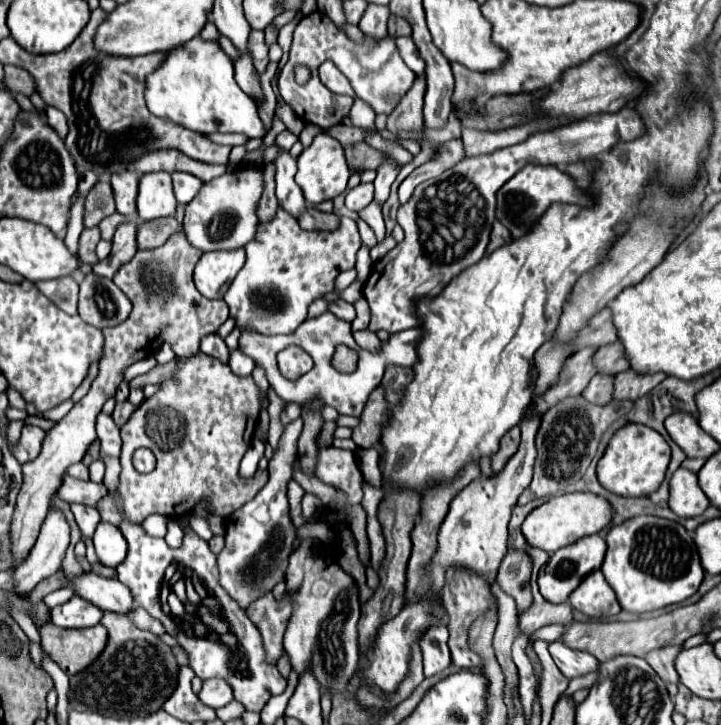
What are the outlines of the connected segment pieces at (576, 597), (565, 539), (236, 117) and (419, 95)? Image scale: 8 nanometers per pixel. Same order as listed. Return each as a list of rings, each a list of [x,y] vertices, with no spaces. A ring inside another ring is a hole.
[[[594,571],[590,573],[570,595],[570,603],[576,611],[592,617],[592,619],[600,619],[600,617],[608,617],[608,615],[616,615],[622,607],[616,601],[614,589],[608,585],[608,581],[604,579],[602,571]]]
[[[566,493],[530,511],[526,521],[522,523],[522,535],[530,547],[538,547],[546,553],[554,553],[566,545],[572,545],[582,537],[598,533],[610,523],[610,519],[612,519],[612,507],[602,497],[594,493]]]
[[[194,37],[182,47],[172,49],[166,59],[146,77],[146,91],[144,91],[146,107],[152,115],[168,119],[176,125],[182,125],[190,131],[198,133],[242,133],[246,137],[264,137],[264,127],[258,117],[258,111],[248,95],[242,95],[234,79],[234,61],[228,57],[216,41],[206,41],[202,37]]]
[[[422,77],[414,81],[410,91],[400,99],[398,107],[388,117],[388,131],[398,135],[402,131],[406,133],[420,133],[424,129],[424,91],[426,83],[422,83]]]

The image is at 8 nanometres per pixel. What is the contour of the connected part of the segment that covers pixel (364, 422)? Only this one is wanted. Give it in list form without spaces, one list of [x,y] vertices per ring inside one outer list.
[[[376,387],[376,391],[370,395],[364,413],[360,415],[360,423],[352,429],[352,441],[362,447],[374,447],[380,439],[380,425],[384,421],[388,403],[382,399],[382,387]]]

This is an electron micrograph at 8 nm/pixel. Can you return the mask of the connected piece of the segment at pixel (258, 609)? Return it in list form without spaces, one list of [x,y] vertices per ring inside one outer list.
[[[270,591],[270,593],[262,595],[260,599],[252,601],[250,607],[246,609],[246,615],[250,617],[250,621],[256,625],[256,629],[262,635],[266,663],[270,663],[270,665],[276,665],[284,653],[282,637],[284,637],[290,617],[292,617],[292,611],[294,611],[294,603],[292,603],[292,597],[288,591],[284,593],[284,597],[280,601],[276,601]]]

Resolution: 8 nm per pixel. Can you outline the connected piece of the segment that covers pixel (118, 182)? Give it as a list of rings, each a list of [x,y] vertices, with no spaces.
[[[126,169],[112,175],[112,189],[116,199],[116,211],[122,215],[136,215],[136,195],[138,195],[138,171]]]

